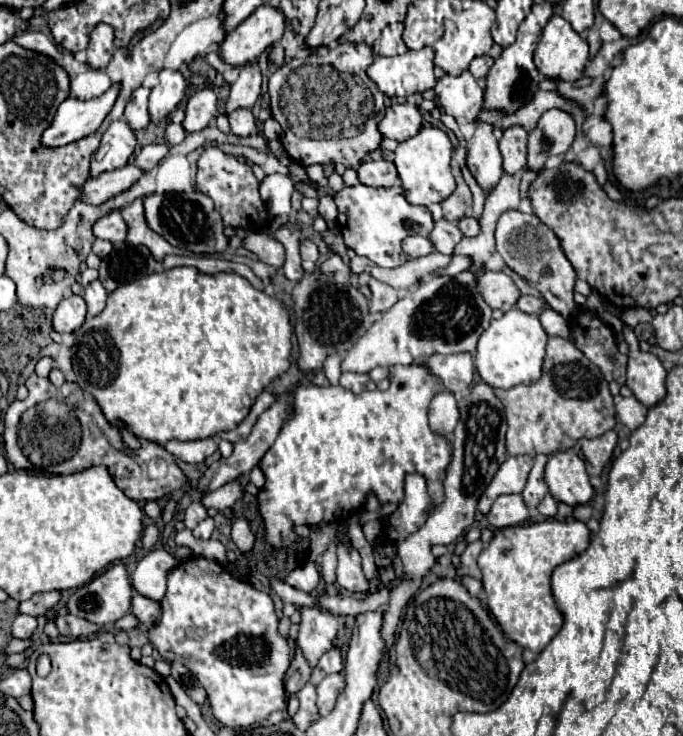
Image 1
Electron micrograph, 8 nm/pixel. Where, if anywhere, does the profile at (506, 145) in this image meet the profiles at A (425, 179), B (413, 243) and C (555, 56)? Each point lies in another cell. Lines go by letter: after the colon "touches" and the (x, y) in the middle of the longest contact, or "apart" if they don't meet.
A: apart
B: apart
C: apart

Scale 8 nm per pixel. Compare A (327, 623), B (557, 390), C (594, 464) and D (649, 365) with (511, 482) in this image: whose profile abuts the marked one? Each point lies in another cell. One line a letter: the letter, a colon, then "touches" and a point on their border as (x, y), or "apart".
A: apart
B: touches (521, 454)
C: apart
D: apart

